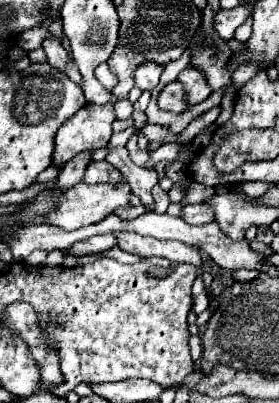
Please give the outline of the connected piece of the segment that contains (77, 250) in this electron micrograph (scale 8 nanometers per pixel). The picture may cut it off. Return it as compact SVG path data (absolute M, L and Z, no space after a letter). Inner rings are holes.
M103 234L103 236L95 236L83 242L77 242L75 246L71 246L69 252L77 254L77 256L91 256L91 254L101 254L105 250L111 250L117 246L117 238L113 234Z

